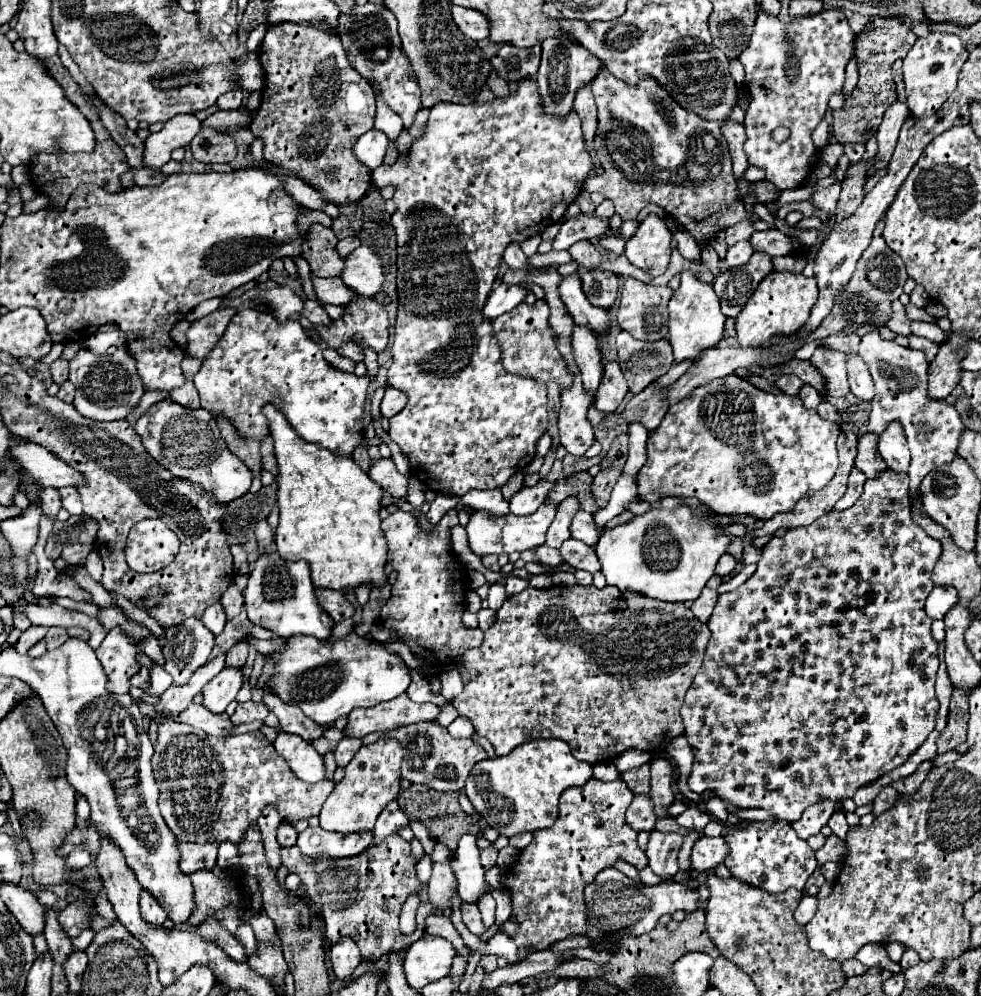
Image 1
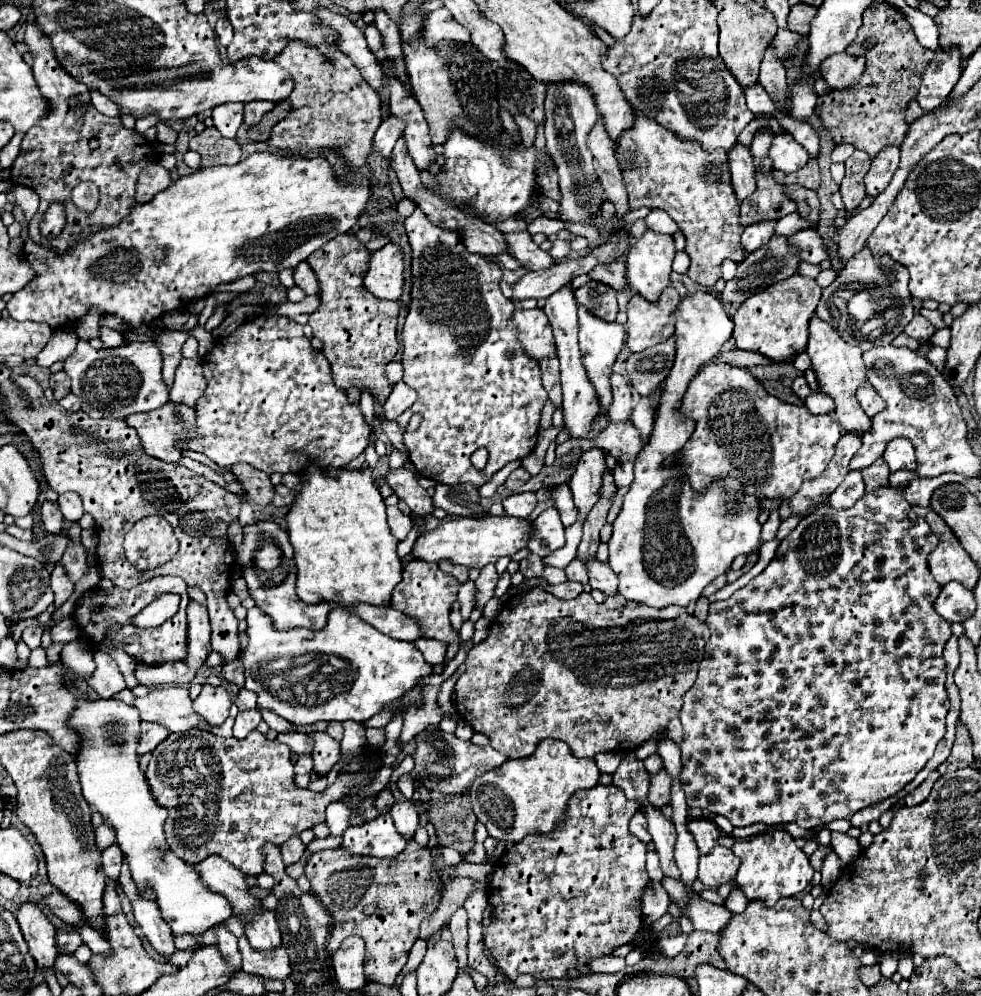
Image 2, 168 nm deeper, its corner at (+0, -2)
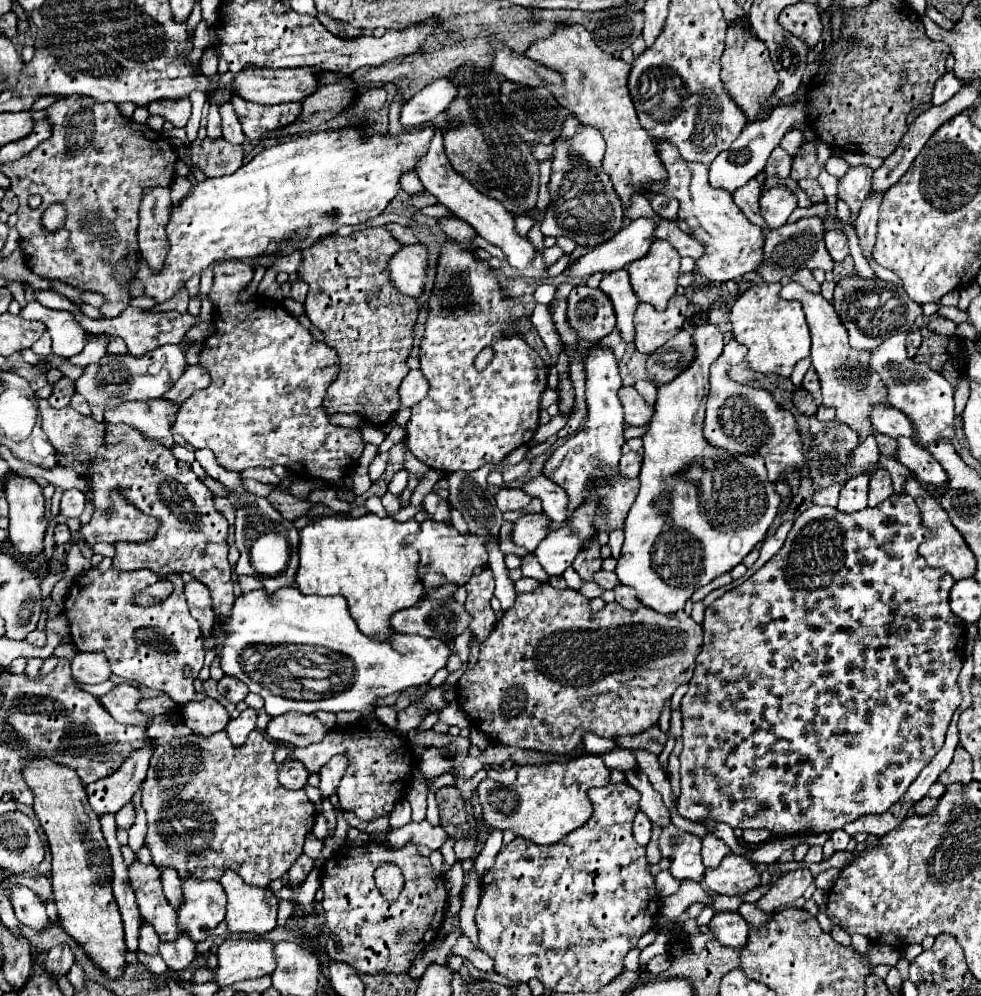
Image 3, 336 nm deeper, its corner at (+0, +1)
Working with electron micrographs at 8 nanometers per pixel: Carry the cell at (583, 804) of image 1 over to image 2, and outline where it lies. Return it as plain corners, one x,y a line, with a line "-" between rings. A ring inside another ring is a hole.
612,784
578,790
568,802
566,820
560,828
550,834
526,836
526,840
500,856
488,882
494,922
484,930
484,944
490,958
510,980
520,974
532,974
538,980
590,974
590,960
608,956
618,946
634,940
642,928
642,896
650,882
644,868
648,848
628,830
628,822
638,810
638,802
628,800

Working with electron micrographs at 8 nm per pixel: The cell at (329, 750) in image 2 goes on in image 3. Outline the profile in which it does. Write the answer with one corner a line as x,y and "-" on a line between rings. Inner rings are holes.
334,755
332,761
328,761
318,773
320,773
320,791
324,797
330,797
332,791
338,787
338,781
342,779
342,773
346,769
346,757

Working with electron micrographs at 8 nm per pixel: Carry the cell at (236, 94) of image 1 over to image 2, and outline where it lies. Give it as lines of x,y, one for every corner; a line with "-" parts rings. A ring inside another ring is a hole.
222,104
218,108
212,110
212,120
214,126
218,128
218,132
226,138
236,138
236,132
242,124
242,108
244,104

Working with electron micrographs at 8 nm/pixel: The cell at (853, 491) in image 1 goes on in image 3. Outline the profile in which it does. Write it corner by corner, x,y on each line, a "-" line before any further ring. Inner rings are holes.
862,473
858,477
852,477
846,481
846,485
840,491
840,499
838,499
838,509
844,513
850,511
858,511
864,509
868,505
868,473

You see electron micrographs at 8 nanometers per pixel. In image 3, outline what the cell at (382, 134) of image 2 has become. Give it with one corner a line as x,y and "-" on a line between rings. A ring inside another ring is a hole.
444,77
442,81
434,81
404,103
400,113
400,125
408,129
436,119
446,109
446,105
450,105
454,95
454,83
448,77

